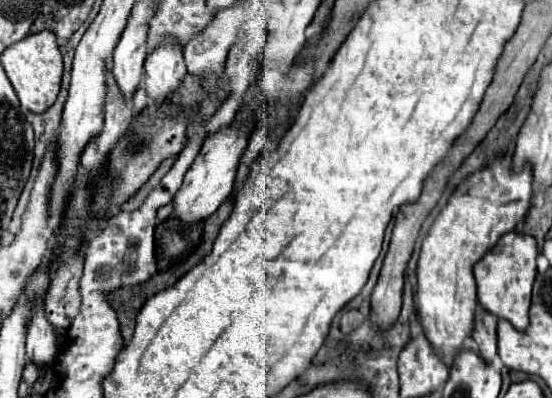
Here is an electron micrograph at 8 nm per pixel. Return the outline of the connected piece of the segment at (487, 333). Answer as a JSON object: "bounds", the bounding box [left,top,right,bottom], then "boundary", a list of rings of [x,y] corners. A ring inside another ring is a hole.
{"bounds":[471,307,497,363],"boundary":[[[479,307],[471,337],[477,343],[481,359],[485,363],[491,363],[497,357],[497,317],[489,315]]]}

